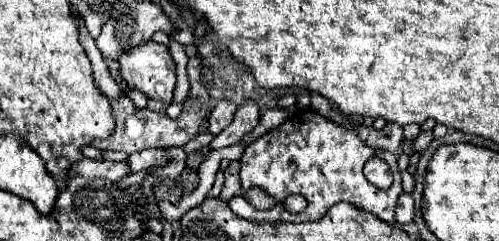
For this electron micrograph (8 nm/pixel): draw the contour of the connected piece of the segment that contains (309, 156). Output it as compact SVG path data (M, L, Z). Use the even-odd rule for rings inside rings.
M311 108L298 111L286 123L282 123L276 129L268 131L266 135L258 137L256 141L252 141L246 147L246 151L240 159L240 181L242 181L242 191L248 191L250 187L262 187L278 201L278 205L272 209L260 211L260 209L254 209L246 201L244 195L236 195L228 201L230 209L244 219L272 221L272 223L274 221L292 221L292 223L316 221L326 213L326 209L330 205L334 205L338 201L348 201L352 205L376 215L378 219L394 225L396 199L402 193L402 179L400 179L400 169L398 169L394 153L390 153L386 149L372 151L368 145L364 145L356 132L321 116ZM372 155L384 159L390 165L390 171L394 173L394 183L390 185L388 191L378 189L362 175L364 163ZM356 169L358 169L358 175L354 177L352 173ZM294 193L306 197L306 201L308 201L308 205L302 213L288 213L282 207L282 201Z

